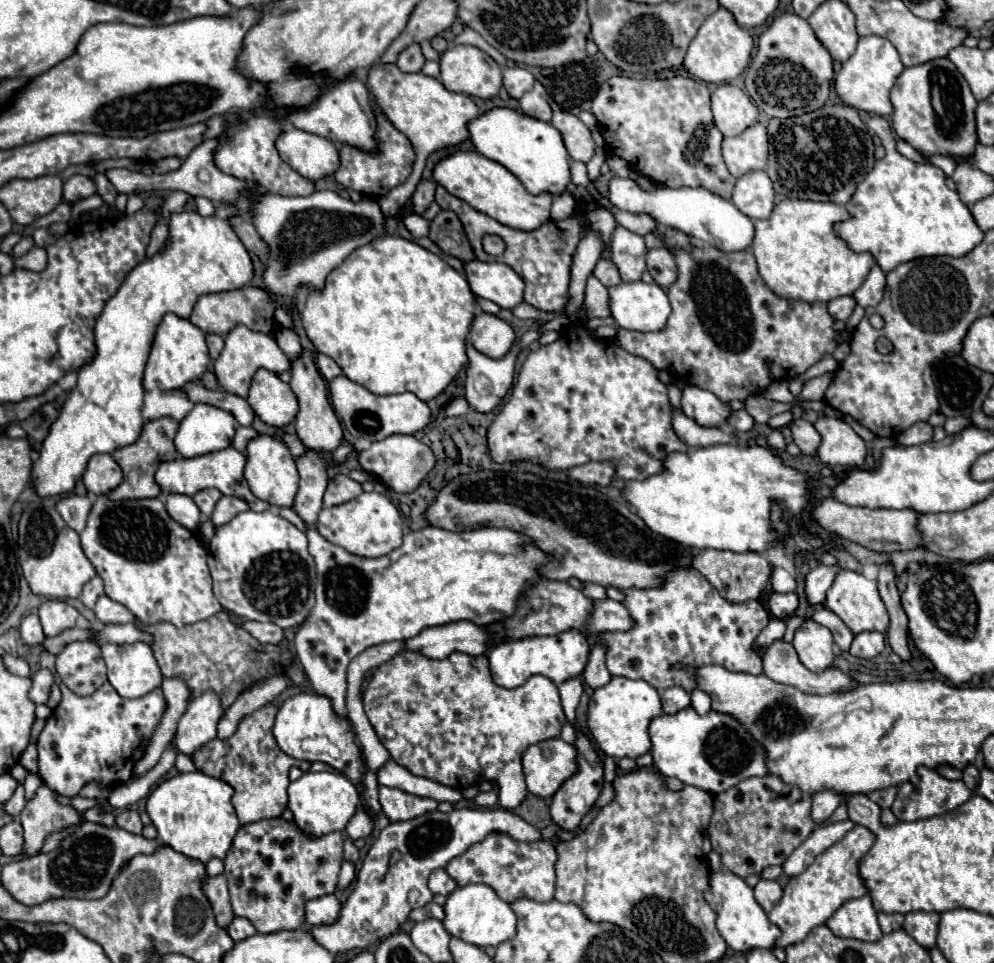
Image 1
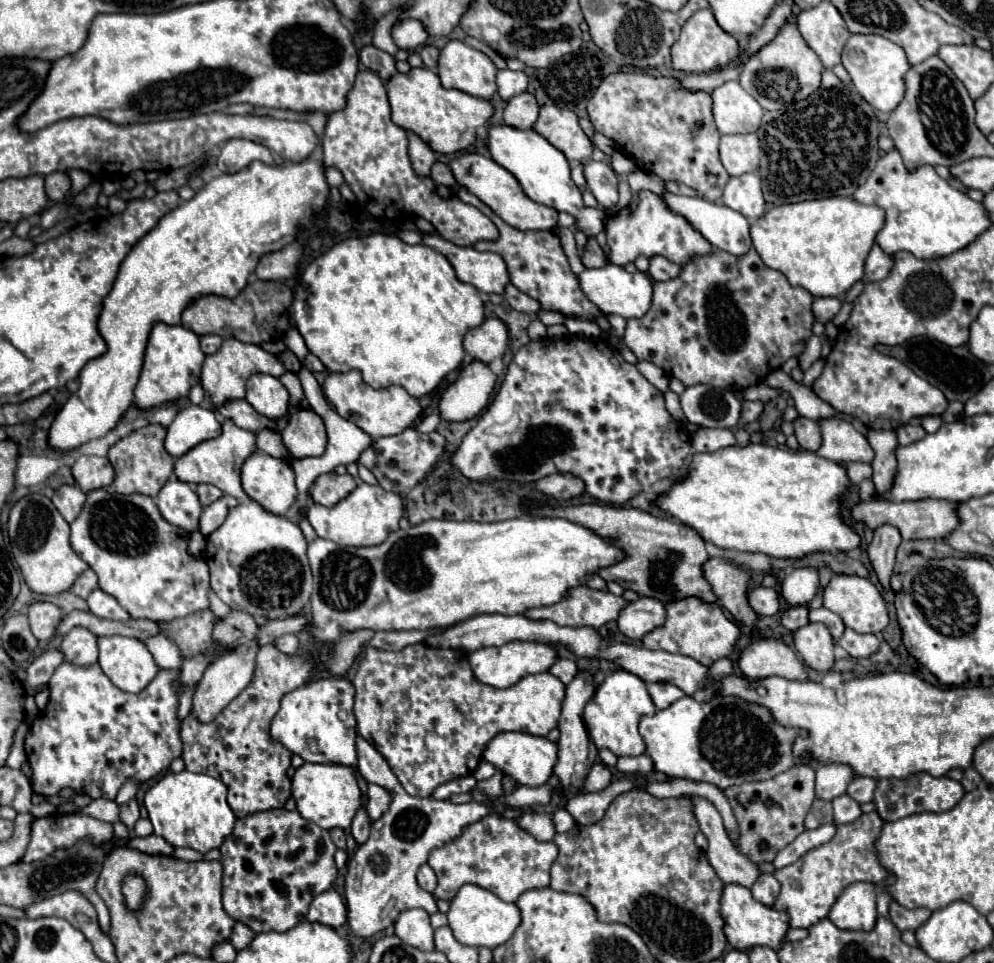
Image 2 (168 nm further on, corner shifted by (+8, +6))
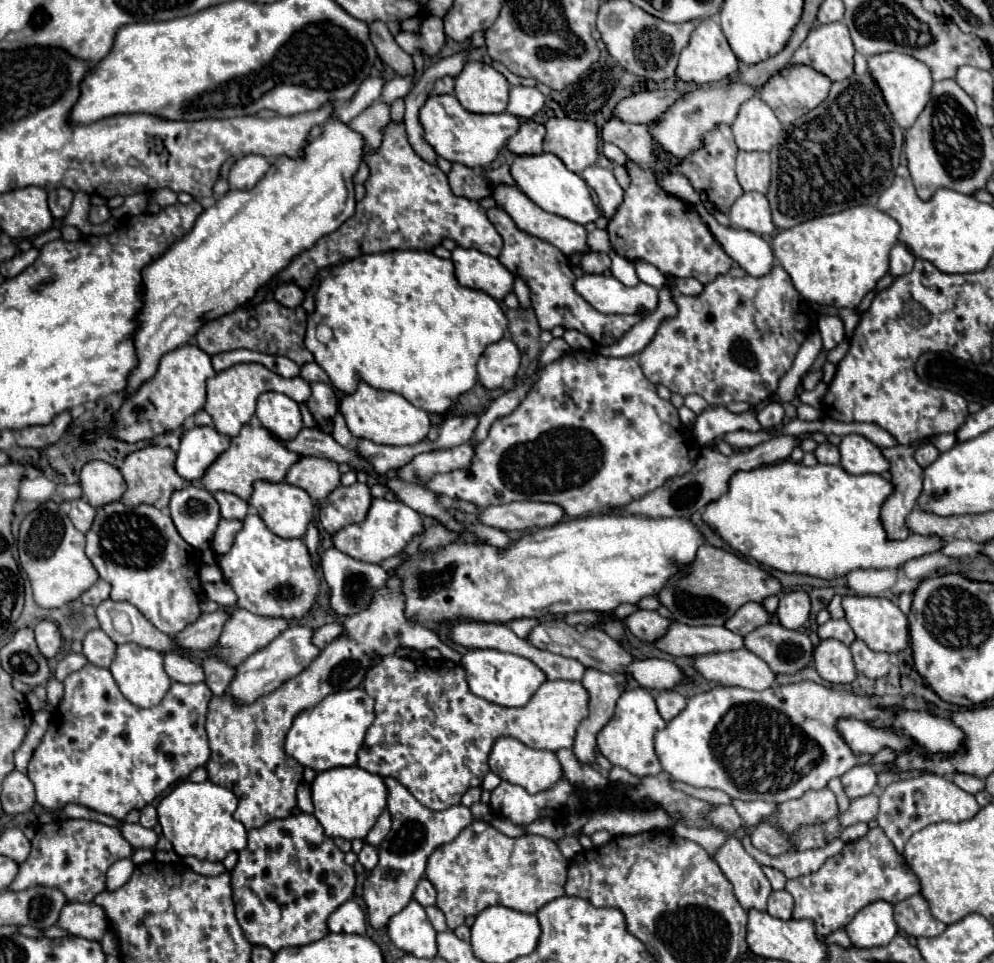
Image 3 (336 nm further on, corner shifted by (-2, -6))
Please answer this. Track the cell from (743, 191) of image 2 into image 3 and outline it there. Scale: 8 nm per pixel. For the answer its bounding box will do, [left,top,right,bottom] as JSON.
[730,192,776,236]

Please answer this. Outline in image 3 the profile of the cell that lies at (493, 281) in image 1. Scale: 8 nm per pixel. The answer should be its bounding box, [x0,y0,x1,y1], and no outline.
[452,248,514,300]

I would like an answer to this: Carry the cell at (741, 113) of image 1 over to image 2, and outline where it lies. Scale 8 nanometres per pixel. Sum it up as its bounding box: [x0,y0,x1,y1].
[712,80,764,134]

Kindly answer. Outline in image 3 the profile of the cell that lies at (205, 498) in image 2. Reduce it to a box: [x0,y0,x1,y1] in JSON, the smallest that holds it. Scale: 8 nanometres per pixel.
[214,492,248,520]

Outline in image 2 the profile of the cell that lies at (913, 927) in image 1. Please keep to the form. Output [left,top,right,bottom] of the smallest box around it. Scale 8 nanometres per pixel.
[890,902,930,932]

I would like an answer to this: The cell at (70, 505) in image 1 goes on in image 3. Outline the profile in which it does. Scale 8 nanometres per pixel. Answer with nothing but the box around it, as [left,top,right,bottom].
[70,498,96,532]

